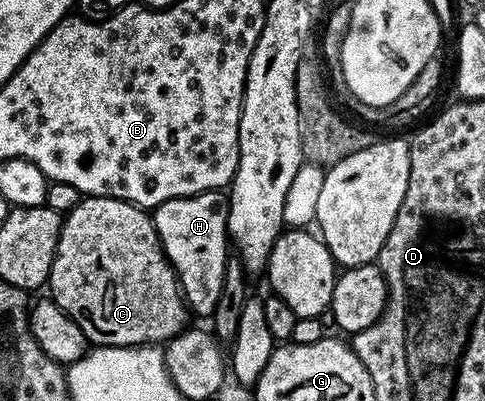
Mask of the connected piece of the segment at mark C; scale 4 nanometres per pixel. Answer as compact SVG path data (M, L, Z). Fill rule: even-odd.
M86 196L71 212L65 213L62 221L62 233L58 236L56 254L50 271L49 288L49 295L55 303L79 324L79 328L83 331L87 341L94 346L105 346L107 348L158 346L177 336L188 324L188 321L186 321L186 316L188 317L186 301L182 299L182 290L178 287L178 278L174 274L174 268L166 260L166 255L162 253L162 243L154 229L151 213L145 208L139 208L137 204L129 204L127 200L117 200L111 196Z

